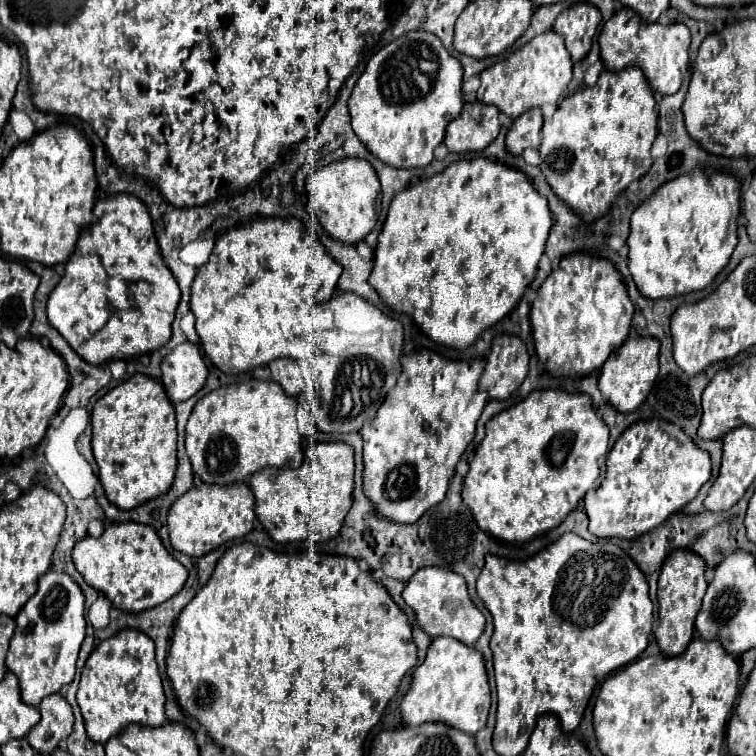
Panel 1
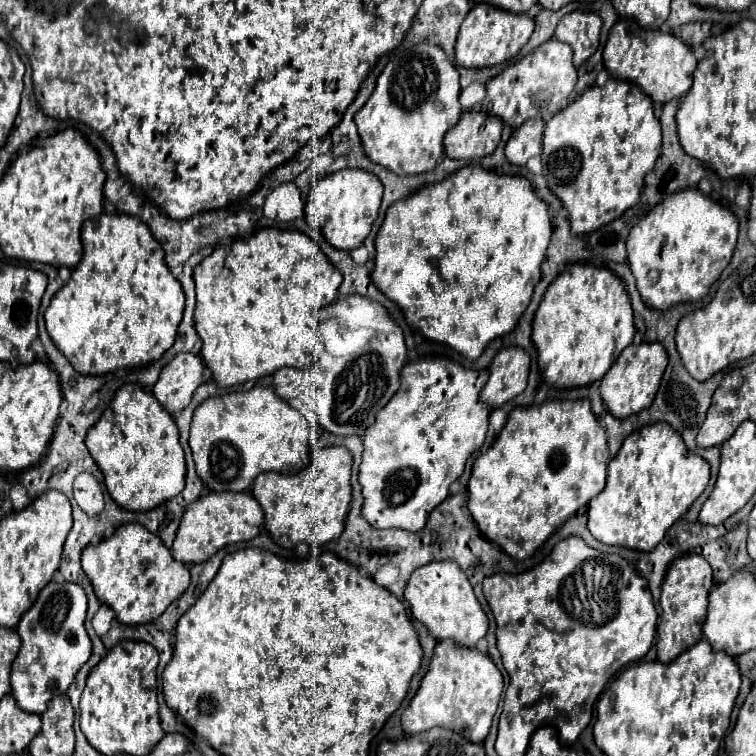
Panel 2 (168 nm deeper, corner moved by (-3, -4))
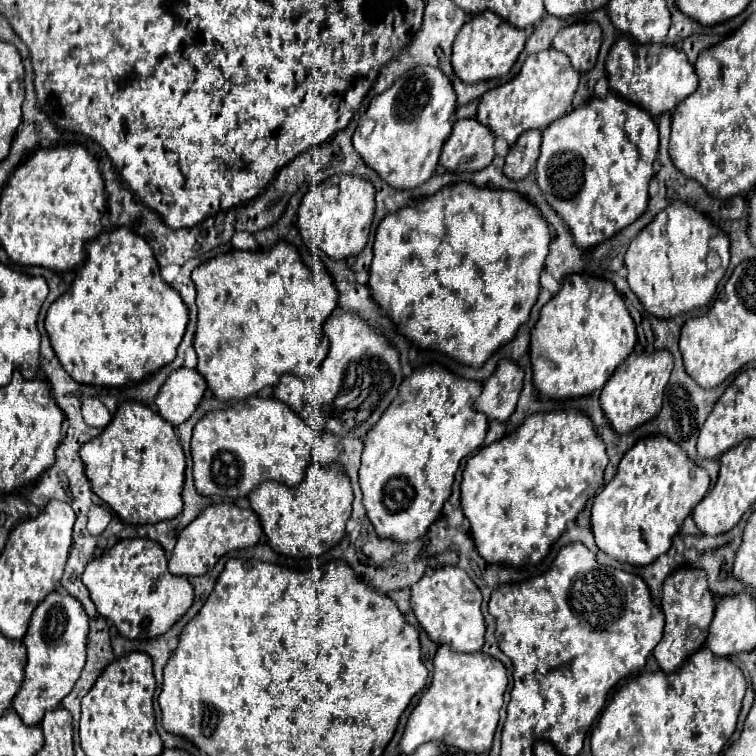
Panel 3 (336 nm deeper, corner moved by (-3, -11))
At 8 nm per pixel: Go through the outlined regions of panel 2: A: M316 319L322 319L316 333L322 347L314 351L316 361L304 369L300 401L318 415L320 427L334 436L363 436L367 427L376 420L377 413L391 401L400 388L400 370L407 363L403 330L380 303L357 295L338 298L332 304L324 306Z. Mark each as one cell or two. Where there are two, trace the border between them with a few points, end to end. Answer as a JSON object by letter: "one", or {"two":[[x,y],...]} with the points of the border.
{"A":"one"}

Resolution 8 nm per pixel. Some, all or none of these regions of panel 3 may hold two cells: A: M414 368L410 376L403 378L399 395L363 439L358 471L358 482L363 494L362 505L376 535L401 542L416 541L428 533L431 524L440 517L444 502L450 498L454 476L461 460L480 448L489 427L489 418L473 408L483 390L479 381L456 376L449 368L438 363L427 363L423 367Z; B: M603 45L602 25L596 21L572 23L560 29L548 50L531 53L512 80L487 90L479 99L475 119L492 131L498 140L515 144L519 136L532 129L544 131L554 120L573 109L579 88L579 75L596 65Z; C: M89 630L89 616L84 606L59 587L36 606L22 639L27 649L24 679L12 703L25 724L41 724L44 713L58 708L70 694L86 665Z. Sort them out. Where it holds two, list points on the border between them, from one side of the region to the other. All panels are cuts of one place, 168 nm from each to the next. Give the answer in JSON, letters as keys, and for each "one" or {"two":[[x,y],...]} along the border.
{"A":"one","B":{"two":[[552,47],[561,51],[571,65],[580,73]]},"C":"one"}

